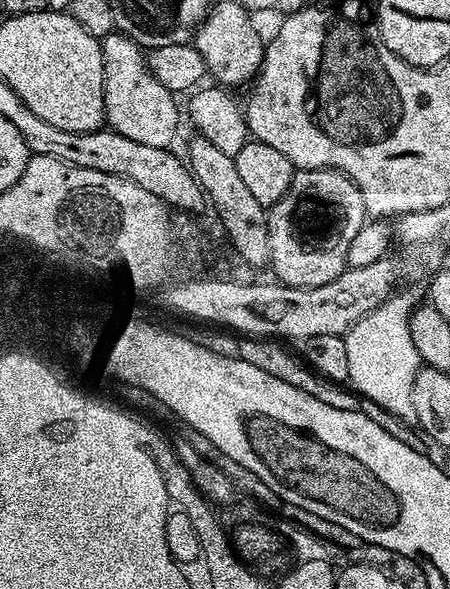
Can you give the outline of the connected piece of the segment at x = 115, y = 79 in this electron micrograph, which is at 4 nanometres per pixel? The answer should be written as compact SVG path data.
M113 31L102 38L104 50L104 116L107 128L115 129L118 135L134 139L134 143L143 143L146 147L172 149L175 146L176 132L180 129L182 109L176 106L177 98L154 76L148 67L145 50L137 41L132 41L125 33Z

